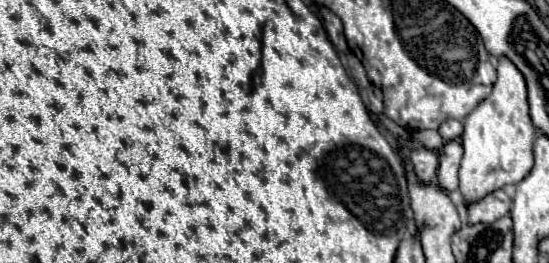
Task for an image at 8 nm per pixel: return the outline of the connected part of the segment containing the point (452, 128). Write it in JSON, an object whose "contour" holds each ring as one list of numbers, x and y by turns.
{"contour":[[446,120,440,124,438,132,442,134,442,138,448,142,448,140,458,140,462,136,462,122,460,120]]}

